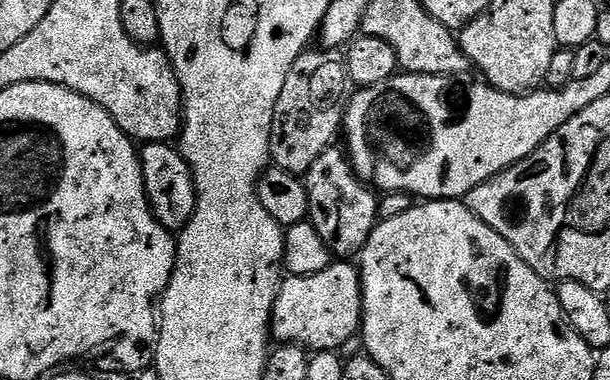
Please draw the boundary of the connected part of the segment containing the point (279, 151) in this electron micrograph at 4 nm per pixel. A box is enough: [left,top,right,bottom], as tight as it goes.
[270,48,352,175]

